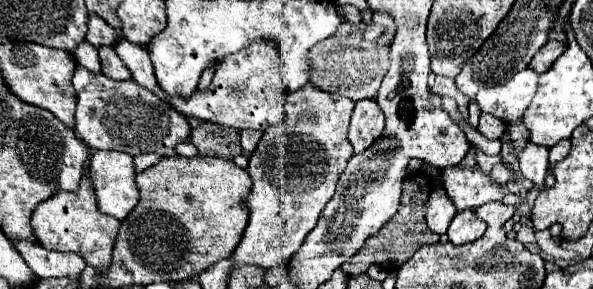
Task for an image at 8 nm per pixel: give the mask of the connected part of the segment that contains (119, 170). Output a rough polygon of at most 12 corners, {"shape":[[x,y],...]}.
{"shape":[[94,152],[98,210],[124,220],[140,198],[134,156]]}

